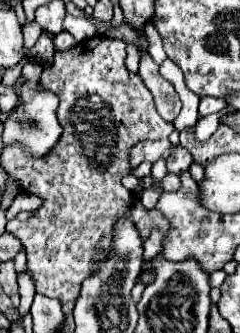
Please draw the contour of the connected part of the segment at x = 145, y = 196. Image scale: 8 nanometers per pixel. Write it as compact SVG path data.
M148 187L142 195L140 195L140 201L146 205L146 209L152 209L152 207L156 207L156 203L158 203L158 199L160 199L160 195L164 193L164 189L162 187Z

